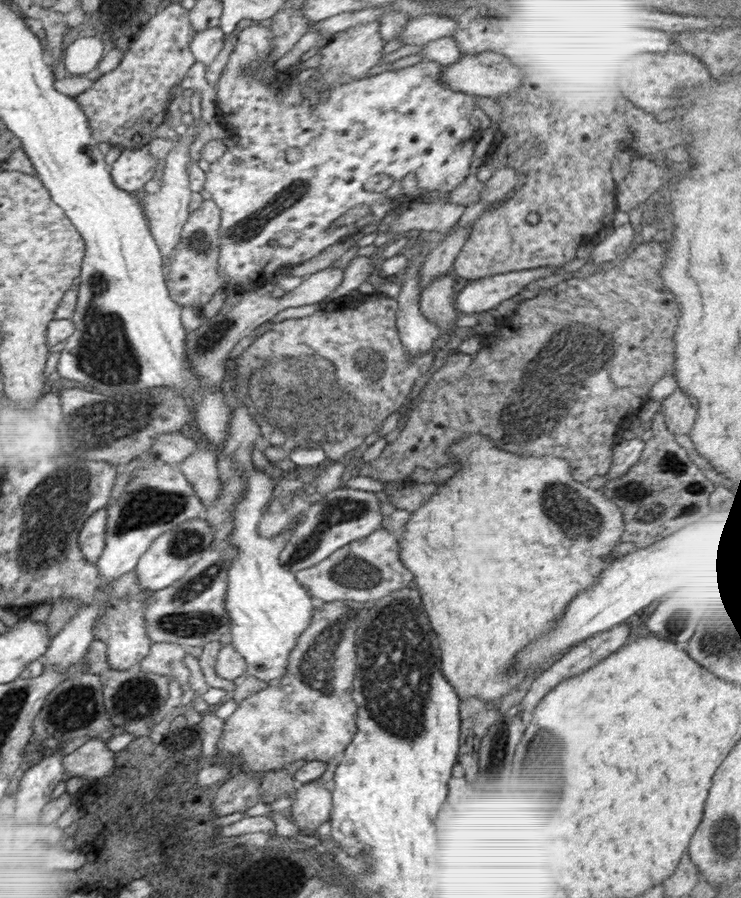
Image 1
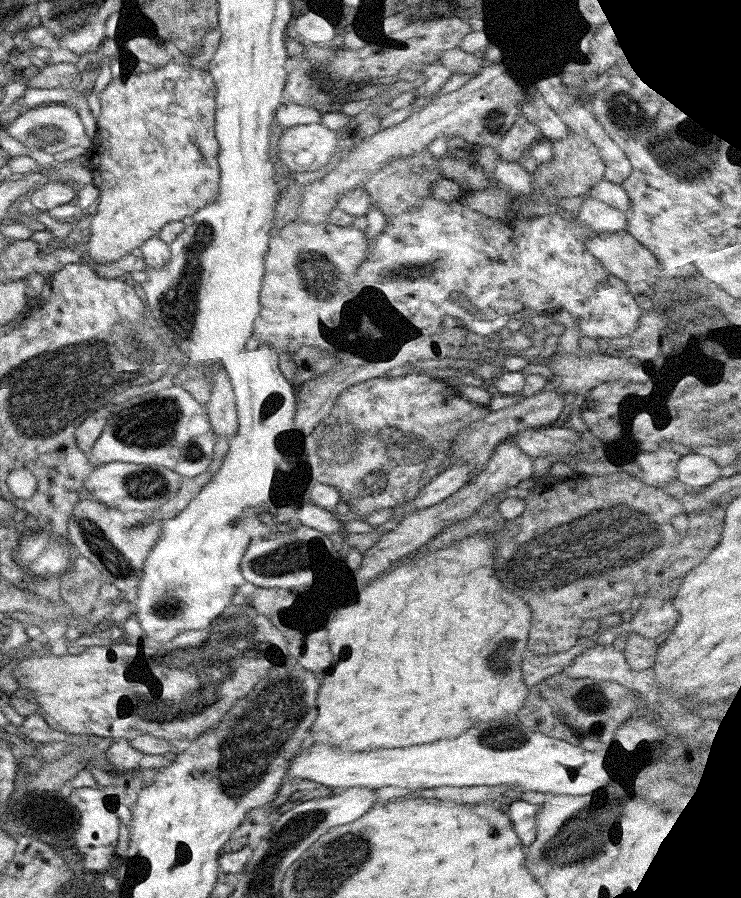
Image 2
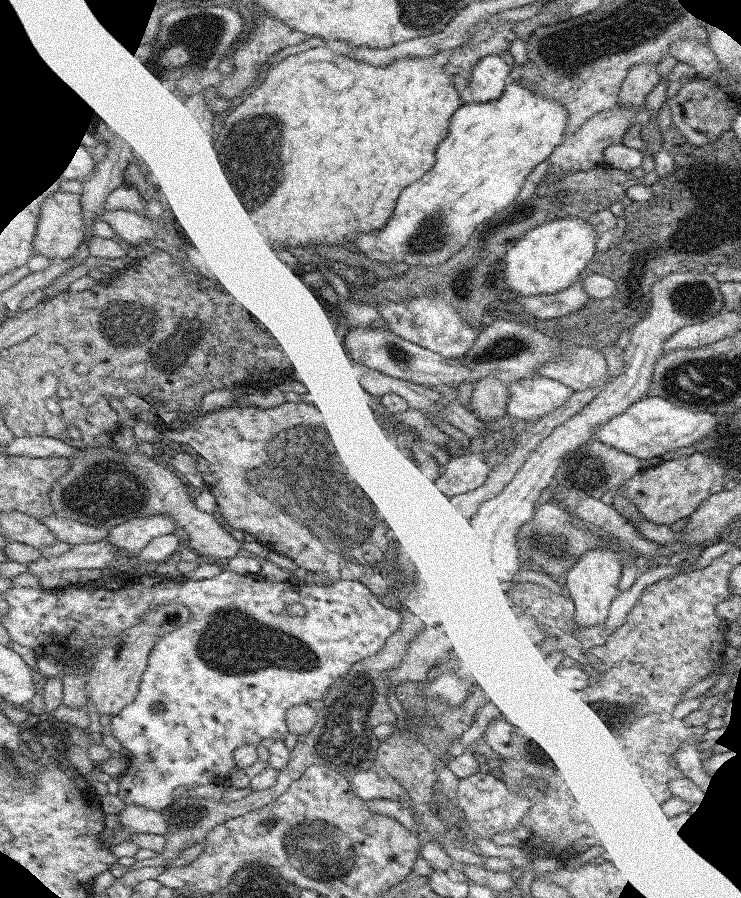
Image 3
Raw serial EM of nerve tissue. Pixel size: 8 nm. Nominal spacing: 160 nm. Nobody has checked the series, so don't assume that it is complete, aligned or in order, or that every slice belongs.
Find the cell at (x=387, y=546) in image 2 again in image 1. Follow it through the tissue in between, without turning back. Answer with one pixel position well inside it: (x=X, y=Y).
(x=437, y=303)

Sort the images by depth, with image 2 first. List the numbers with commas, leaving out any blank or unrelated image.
2, 1, 3

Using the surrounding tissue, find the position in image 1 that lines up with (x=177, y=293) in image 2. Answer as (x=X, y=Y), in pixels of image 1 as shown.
(x=111, y=349)

